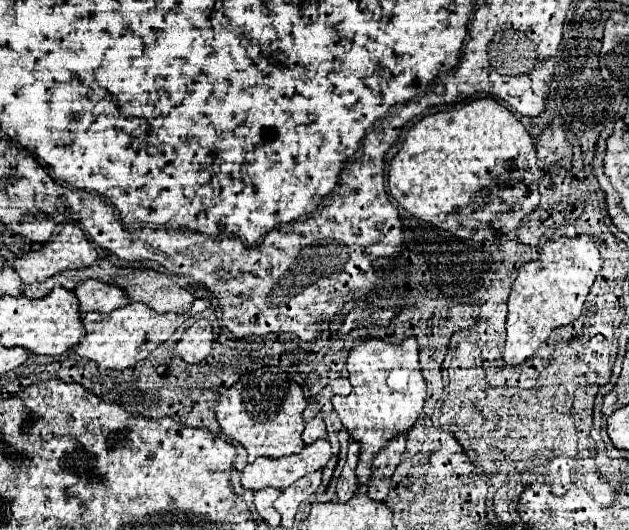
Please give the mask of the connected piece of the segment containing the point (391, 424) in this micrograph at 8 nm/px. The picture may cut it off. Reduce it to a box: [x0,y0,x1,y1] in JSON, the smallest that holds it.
[331,336,427,486]

